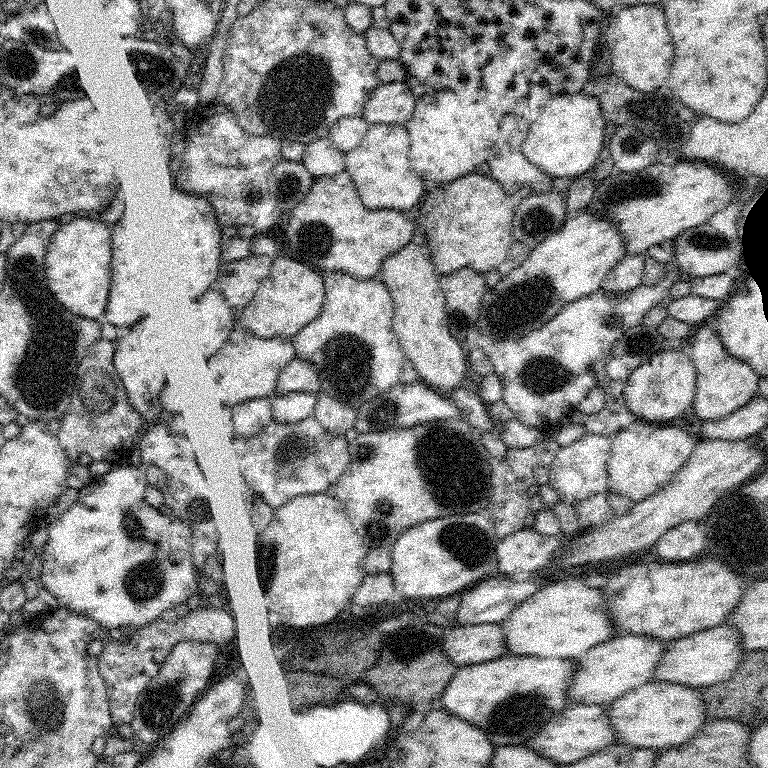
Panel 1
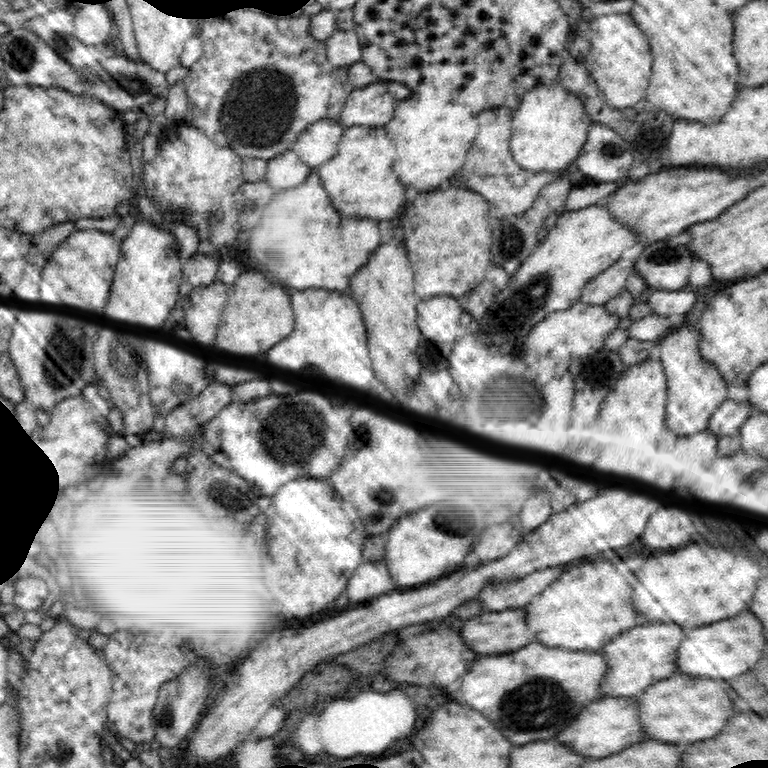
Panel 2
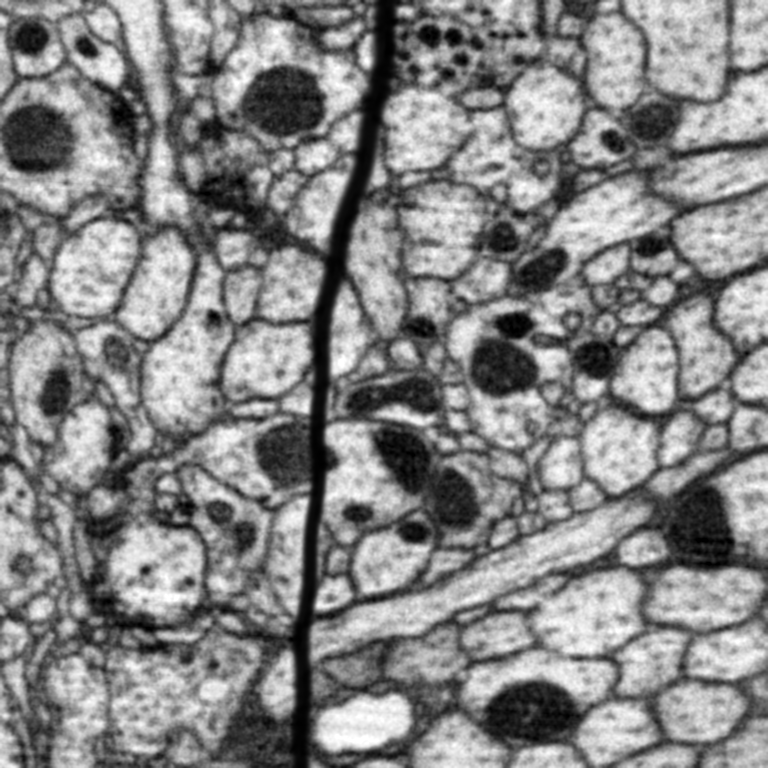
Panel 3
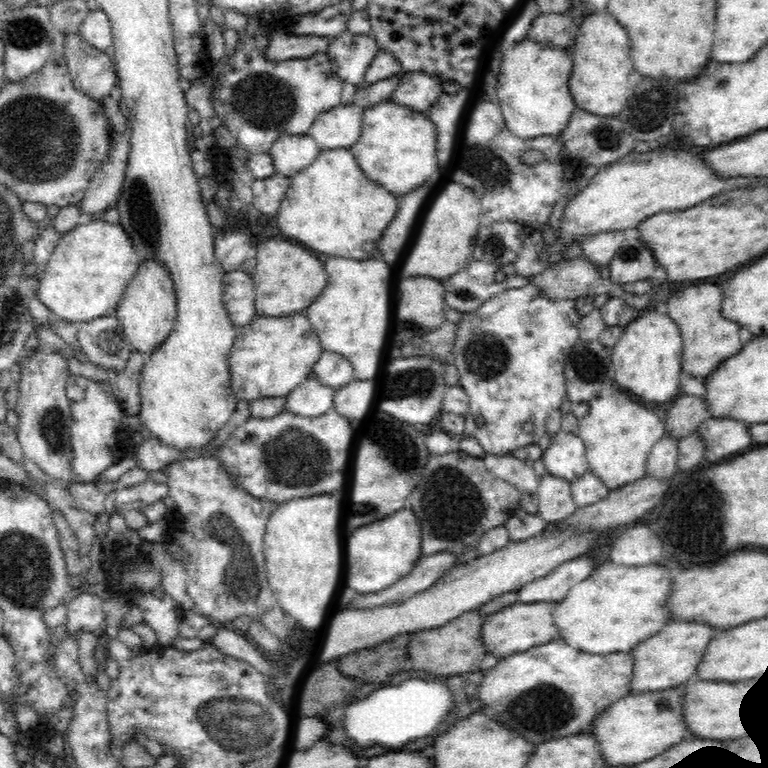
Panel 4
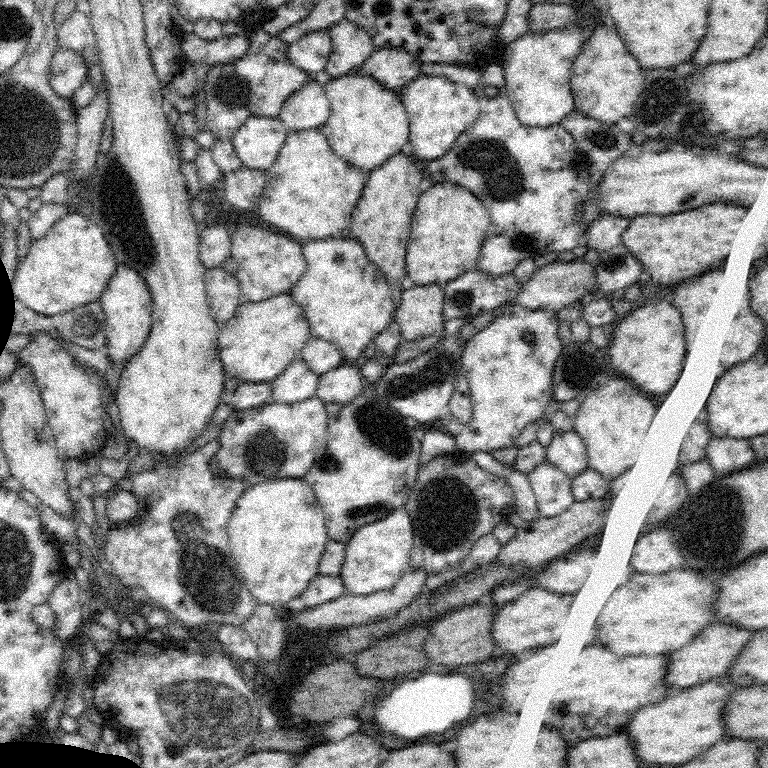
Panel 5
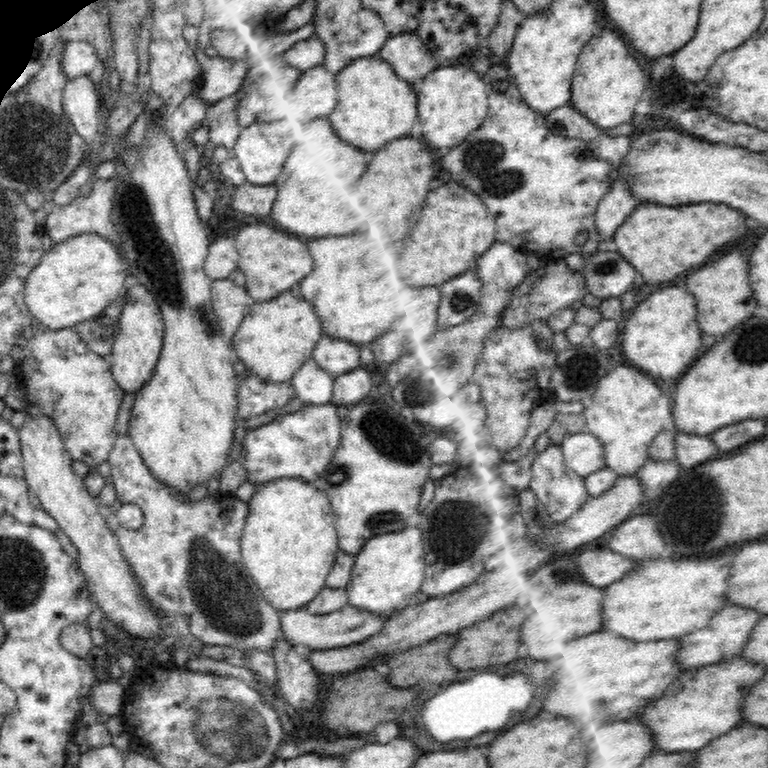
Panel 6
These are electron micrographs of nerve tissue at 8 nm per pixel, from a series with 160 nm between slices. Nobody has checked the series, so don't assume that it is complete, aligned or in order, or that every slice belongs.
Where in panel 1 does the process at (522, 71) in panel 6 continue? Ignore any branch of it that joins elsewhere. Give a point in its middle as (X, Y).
(565, 139)

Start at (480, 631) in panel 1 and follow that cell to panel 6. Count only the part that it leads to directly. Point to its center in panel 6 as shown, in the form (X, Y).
(556, 607)

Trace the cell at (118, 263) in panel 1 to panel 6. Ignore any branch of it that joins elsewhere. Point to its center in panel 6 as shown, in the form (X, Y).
(135, 355)

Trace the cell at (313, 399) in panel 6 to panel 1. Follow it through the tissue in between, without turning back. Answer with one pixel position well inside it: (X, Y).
(294, 408)

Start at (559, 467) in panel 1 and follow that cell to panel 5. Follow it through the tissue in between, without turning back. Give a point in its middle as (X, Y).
(567, 451)

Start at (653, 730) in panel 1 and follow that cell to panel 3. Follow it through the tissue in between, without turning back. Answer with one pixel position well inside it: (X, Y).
(692, 712)

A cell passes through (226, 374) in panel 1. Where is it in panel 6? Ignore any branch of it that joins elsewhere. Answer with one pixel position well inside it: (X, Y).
(277, 337)

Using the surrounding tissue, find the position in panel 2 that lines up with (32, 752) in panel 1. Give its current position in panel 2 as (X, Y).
(45, 745)

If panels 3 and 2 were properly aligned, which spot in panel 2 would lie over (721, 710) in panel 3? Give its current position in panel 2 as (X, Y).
(734, 704)

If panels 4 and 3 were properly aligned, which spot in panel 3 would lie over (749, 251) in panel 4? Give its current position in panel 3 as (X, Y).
(753, 253)

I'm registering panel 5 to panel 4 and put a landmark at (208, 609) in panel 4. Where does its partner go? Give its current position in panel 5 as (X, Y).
(179, 598)

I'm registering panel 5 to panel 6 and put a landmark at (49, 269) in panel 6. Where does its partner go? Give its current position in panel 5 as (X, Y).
(32, 257)

